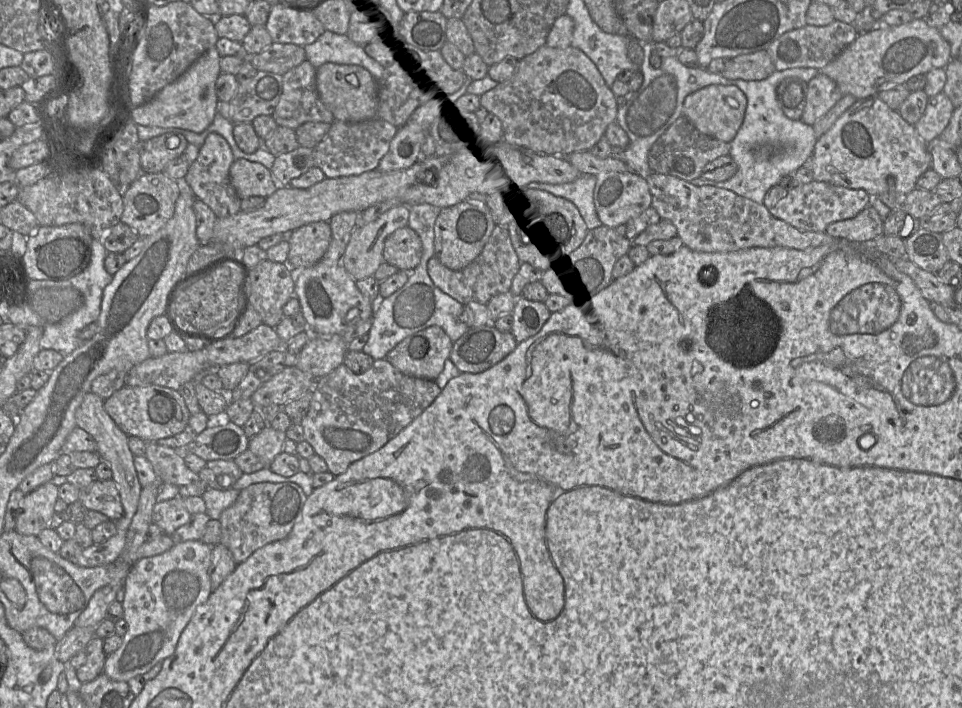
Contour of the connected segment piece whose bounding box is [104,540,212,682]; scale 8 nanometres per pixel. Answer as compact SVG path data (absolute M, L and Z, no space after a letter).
M191 540L176 543L168 551L138 560L127 574L123 589L122 607L125 621L128 624L121 646L106 657L104 674L115 681L129 681L131 678L148 672L157 663L162 663L171 656L178 640L191 620L196 608L205 603L212 588L209 577L212 547L201 540Z

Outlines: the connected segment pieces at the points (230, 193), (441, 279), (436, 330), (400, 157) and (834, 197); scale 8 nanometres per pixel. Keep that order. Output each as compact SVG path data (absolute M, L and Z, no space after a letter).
M210 133L200 147L198 157L189 166L182 180L195 197L203 201L218 218L229 217L241 211L241 199L230 183L229 170L235 158L228 142L217 133Z
M496 225L481 253L464 269L453 271L433 256L427 271L435 286L465 306L469 302L487 304L492 297L509 292L520 264L508 230Z
M437 325L399 342L385 359L405 375L435 381L449 358L453 342Z
M404 125L390 142L387 153L382 157L376 170L390 172L411 167L420 160L421 147L428 131L418 126Z
M813 180L793 188L775 185L765 194L763 205L775 218L783 220L800 231L824 232L831 223L858 215L872 203L872 199L862 189L848 189Z

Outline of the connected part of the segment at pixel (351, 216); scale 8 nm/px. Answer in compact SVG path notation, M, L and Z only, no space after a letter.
M345 211L335 214L328 221L331 228L331 242L321 259L327 265L338 265L350 240L353 230L358 226L360 213Z

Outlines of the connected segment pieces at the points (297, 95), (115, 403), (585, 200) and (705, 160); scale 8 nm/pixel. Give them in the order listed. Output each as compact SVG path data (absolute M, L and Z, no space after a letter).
M309 61L282 75L282 93L272 118L278 126L293 130L306 122L332 124L335 121L319 97L316 69Z
M160 385L124 386L104 399L104 409L128 436L156 441L184 430L191 416L183 397L172 388Z
M581 174L576 180L565 184L537 183L526 188L544 190L554 196L571 201L579 210L587 229L592 230L602 226L594 205L594 188L596 176Z
M680 117L652 145L648 154L648 163L652 173L691 182L701 176L709 162L729 155L729 152L729 143L700 133L686 118Z

